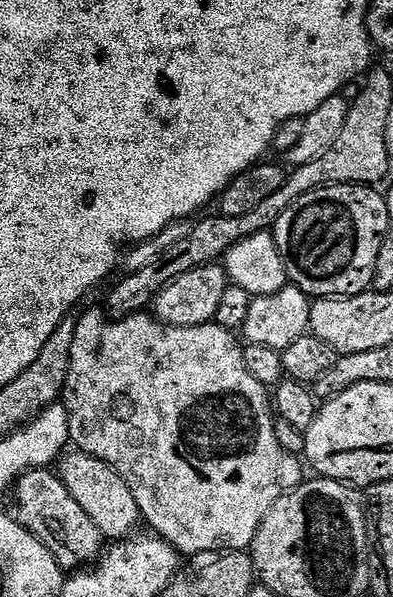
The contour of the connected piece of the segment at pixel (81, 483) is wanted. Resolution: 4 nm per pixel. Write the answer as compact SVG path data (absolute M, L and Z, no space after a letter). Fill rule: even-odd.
M72 451L67 454L68 462L64 465L62 480L70 495L92 517L97 530L108 537L124 537L136 524L141 524L142 516L138 503L130 487L116 474L105 461L91 457L89 453Z

